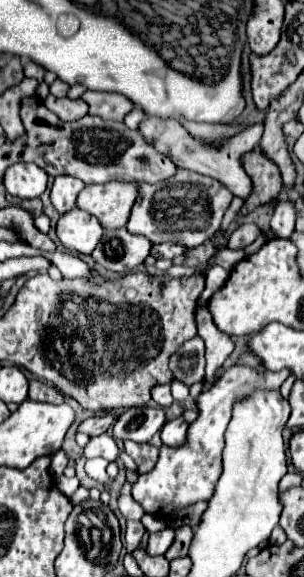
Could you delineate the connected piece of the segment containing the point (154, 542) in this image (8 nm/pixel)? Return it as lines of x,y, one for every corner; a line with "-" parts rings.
164,528
160,532
154,532
150,534
148,540
148,554
164,554
172,542
174,542
174,528

